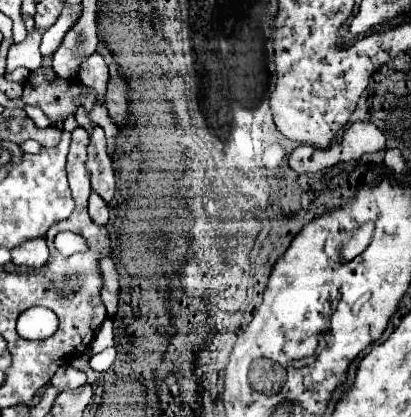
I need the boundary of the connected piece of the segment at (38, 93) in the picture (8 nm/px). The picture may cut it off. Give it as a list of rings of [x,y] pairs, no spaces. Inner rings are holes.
[[[45,58],[43,64],[30,72],[26,85],[24,85],[22,99],[29,106],[41,108],[51,120],[63,122],[67,116],[75,114],[77,108],[81,106],[81,100],[77,94],[85,90],[85,86],[57,78],[53,82],[47,80],[47,72],[51,70],[49,60]]]

